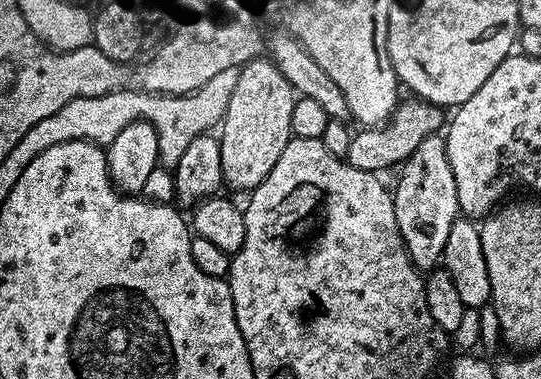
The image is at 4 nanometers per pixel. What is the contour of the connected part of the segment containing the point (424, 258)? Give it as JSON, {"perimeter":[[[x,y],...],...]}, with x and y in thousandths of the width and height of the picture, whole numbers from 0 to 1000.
{"perimeter":[[[791,354],[786,375],[763,396],[758,417],[745,425],[736,446],[738,478],[726,485],[730,522],[730,562],[734,565],[734,596],[752,654],[756,681],[771,702],[817,689],[823,639],[830,639],[830,607],[841,580],[850,578],[848,525],[845,522],[845,480],[837,464],[837,438],[830,438],[830,406],[826,404],[826,372],[817,356]]]}

